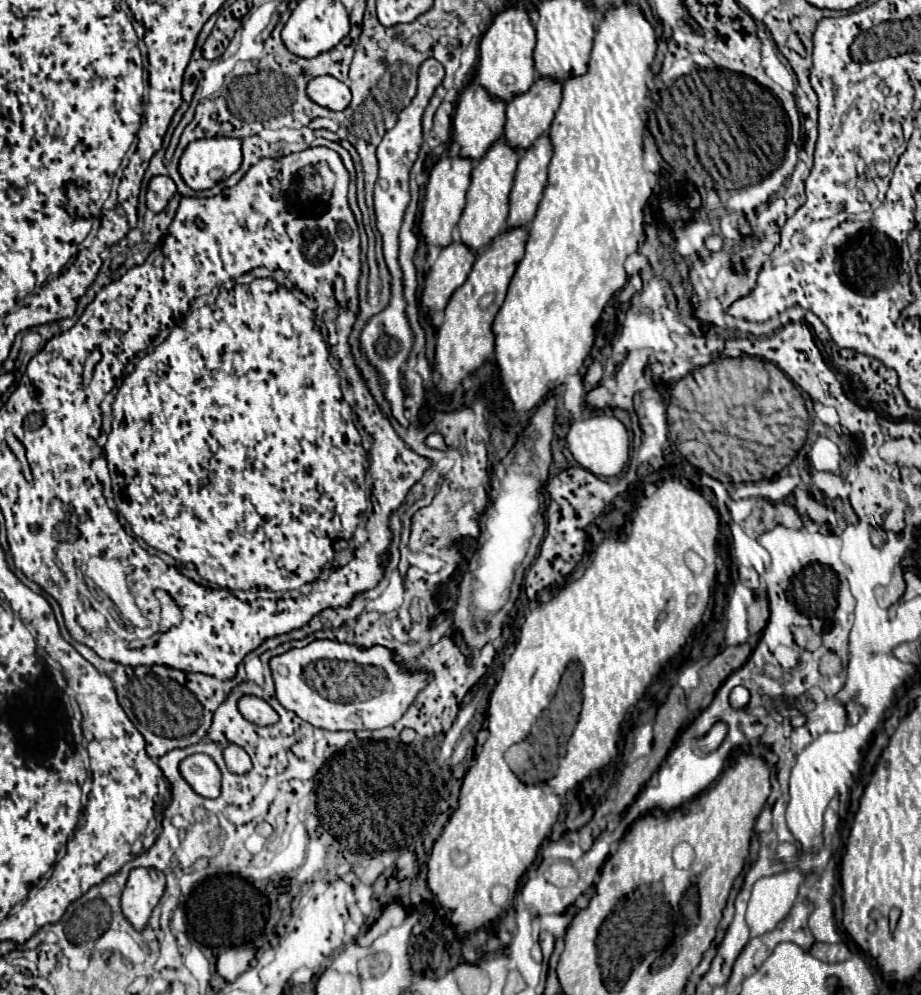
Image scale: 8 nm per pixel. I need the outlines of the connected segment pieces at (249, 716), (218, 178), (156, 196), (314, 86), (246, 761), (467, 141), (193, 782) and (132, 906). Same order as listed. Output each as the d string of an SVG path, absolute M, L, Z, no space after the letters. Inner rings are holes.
M243 695L237 705L239 705L239 713L247 721L251 721L251 723L255 723L259 727L273 725L279 719L279 715L273 711L273 707L265 699L259 699L255 695Z
M235 137L197 139L187 145L179 161L179 173L191 189L203 191L225 181L241 167L241 163L243 163L241 139Z
M163 175L153 177L147 189L147 207L153 213L161 213L175 193L177 193L177 187L171 177L163 177Z
M331 75L315 77L313 81L309 81L307 95L317 105L333 109L333 111L343 111L351 103L349 87Z
M229 743L225 749L223 749L223 759L227 763L227 769L231 773L247 773L251 769L251 759L247 755L247 751L235 743Z
M467 85L457 101L455 117L453 117L453 135L459 145L459 157L479 161L493 143L497 143L503 137L503 125L505 125L505 103L493 101L487 91L479 85Z
M195 753L185 757L179 765L179 771L191 789L201 797L219 797L221 771L209 755Z
M137 867L129 873L127 885L121 897L121 909L123 909L123 915L129 919L129 923L137 931L141 931L147 925L151 911L159 903L163 891L165 891L163 873L159 873L155 881L151 879L149 869L145 867Z

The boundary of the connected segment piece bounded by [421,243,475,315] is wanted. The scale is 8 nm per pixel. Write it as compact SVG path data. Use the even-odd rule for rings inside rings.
M453 243L441 251L439 259L431 267L421 297L421 305L429 315L447 307L451 295L465 283L473 261L475 253L471 253L463 243Z

